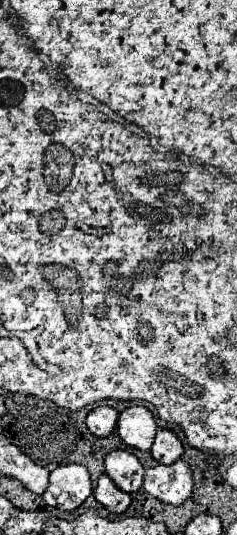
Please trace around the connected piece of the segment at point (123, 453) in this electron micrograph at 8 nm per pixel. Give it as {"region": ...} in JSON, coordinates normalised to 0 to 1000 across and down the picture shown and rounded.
{"region":[[[477,841],[443,856],[443,886],[502,916],[561,923],[603,905],[612,875],[544,841]]]}

